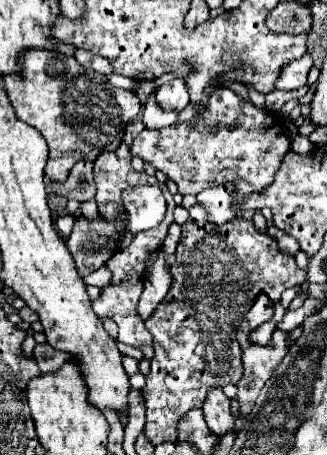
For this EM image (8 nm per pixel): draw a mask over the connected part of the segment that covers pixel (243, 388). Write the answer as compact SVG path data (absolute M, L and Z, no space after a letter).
M242 320L236 338L242 346L242 362L244 362L244 376L238 382L238 402L240 402L240 412L242 416L246 416L258 396L258 392L262 390L262 386L266 384L266 380L272 376L274 368L282 362L284 354L288 352L288 346L292 344L288 340L286 332L274 330L272 334L272 342L268 346L250 342L248 334L244 334L244 330L250 330L252 326L246 326L246 322Z

